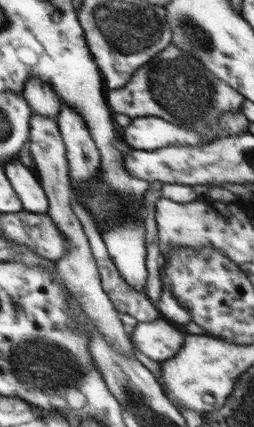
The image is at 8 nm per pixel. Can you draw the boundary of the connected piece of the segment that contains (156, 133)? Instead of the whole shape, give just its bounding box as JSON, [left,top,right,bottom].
[122,118,202,150]

